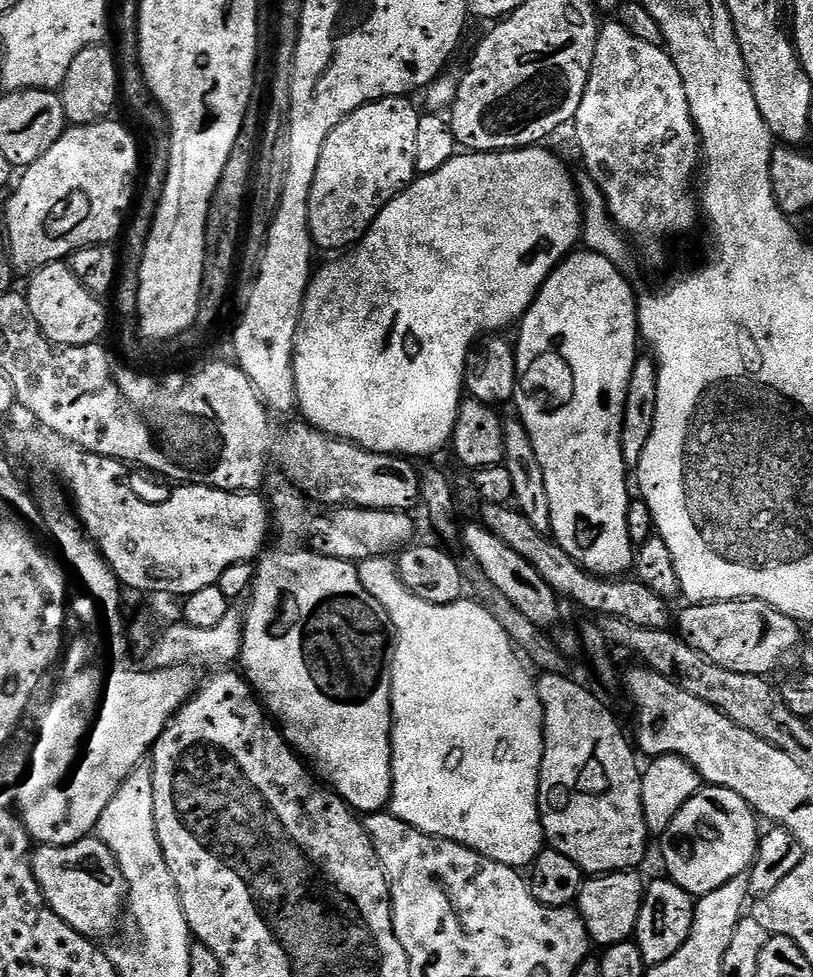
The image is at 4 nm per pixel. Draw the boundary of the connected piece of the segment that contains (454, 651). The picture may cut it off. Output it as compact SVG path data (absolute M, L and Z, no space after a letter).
M371 556L369 560L359 561L358 564L362 586L366 586L366 590L370 594L374 594L374 598L378 602L382 602L382 606L386 606L386 614L390 614L390 622L392 623L392 631L394 633L394 643L396 645L396 653L394 654L394 662L392 663L392 798L390 801L390 811L392 815L398 817L402 822L406 822L410 826L422 830L422 834L437 836L440 840L458 842L462 846L466 846L470 850L474 850L486 858L490 858L494 862L502 862L511 868L517 870L527 869L538 858L538 854L544 851L546 847L544 827L540 821L540 767L542 766L542 754L544 753L544 711L542 710L542 702L536 693L536 680L534 679L534 676L531 676L533 673L526 667L525 661L522 659L520 653L517 652L515 644L512 643L512 639L506 634L502 626L498 624L497 619L478 604L476 600L472 598L461 598L455 600L453 604L431 604L430 602L426 602L422 598L415 596L415 594L404 585L400 578L397 565L393 563L393 561L391 564L390 561L391 559L382 556Z

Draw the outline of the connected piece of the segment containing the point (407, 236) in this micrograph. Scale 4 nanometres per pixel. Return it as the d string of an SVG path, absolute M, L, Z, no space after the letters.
M533 146L530 148L515 148L512 152L469 152L457 154L450 162L446 162L446 166L442 166L442 170L434 170L434 174L429 176L420 176L412 181L407 190L402 194L398 194L391 200L382 211L378 214L378 218L374 218L374 222L368 228L368 233L360 239L359 244L355 245L341 260L333 262L329 268L324 268L313 275L309 285L308 292L304 295L304 309L300 311L300 325L296 331L296 345L294 346L294 354L292 355L292 369L294 370L294 378L296 379L296 403L298 412L301 412L303 419L312 427L317 428L319 432L324 432L328 436L336 436L339 440L348 440L351 444L362 446L371 452L381 452L387 456L399 456L401 458L417 458L416 456L432 456L439 448L447 449L452 439L452 431L454 430L454 422L458 418L458 410L460 409L460 401L464 387L464 367L466 366L466 358L472 345L480 339L482 334L500 334L517 322L524 319L528 312L528 307L536 301L536 296L540 292L540 287L546 282L546 278L550 278L552 271L562 264L566 257L571 256L574 249L582 240L582 201L578 191L577 181L572 181L572 176L568 173L568 168L555 156L552 152L547 152L547 147Z

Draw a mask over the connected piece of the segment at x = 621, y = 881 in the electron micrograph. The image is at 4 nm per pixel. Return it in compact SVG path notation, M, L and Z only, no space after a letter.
M636 870L626 872L610 872L607 874L596 874L585 879L580 893L576 895L574 907L580 913L580 918L588 931L588 939L593 945L600 944L601 949L608 948L612 944L626 944L633 939L638 922L638 914L642 910L644 901L644 889L646 880L640 877L641 873Z

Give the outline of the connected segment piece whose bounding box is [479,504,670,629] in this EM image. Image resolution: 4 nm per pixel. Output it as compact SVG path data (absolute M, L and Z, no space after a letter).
M484 504L479 519L495 536L502 538L510 550L522 554L546 578L546 582L556 591L557 597L573 600L580 608L596 612L597 617L613 616L622 618L639 628L667 629L669 601L658 598L650 586L641 584L635 578L605 578L588 572L578 561L570 558L566 550L556 543L549 533L534 530L530 518L520 513L519 508L507 504Z

